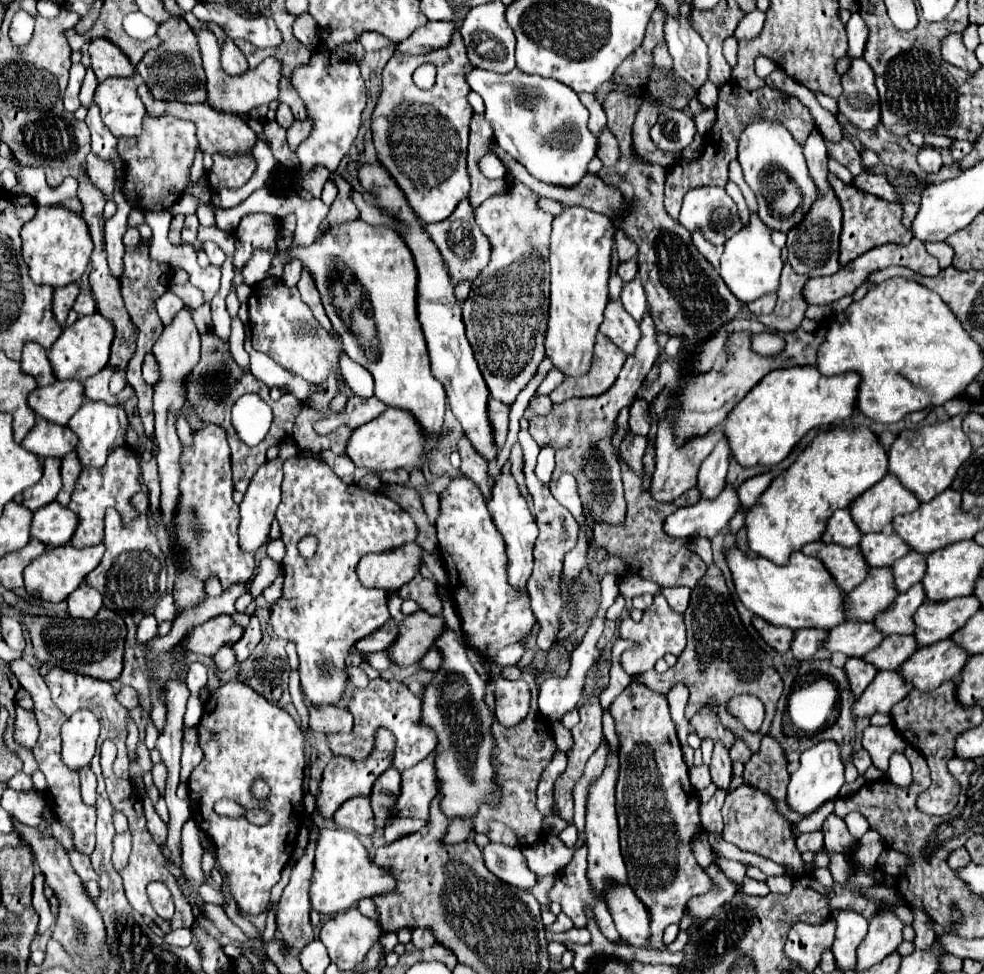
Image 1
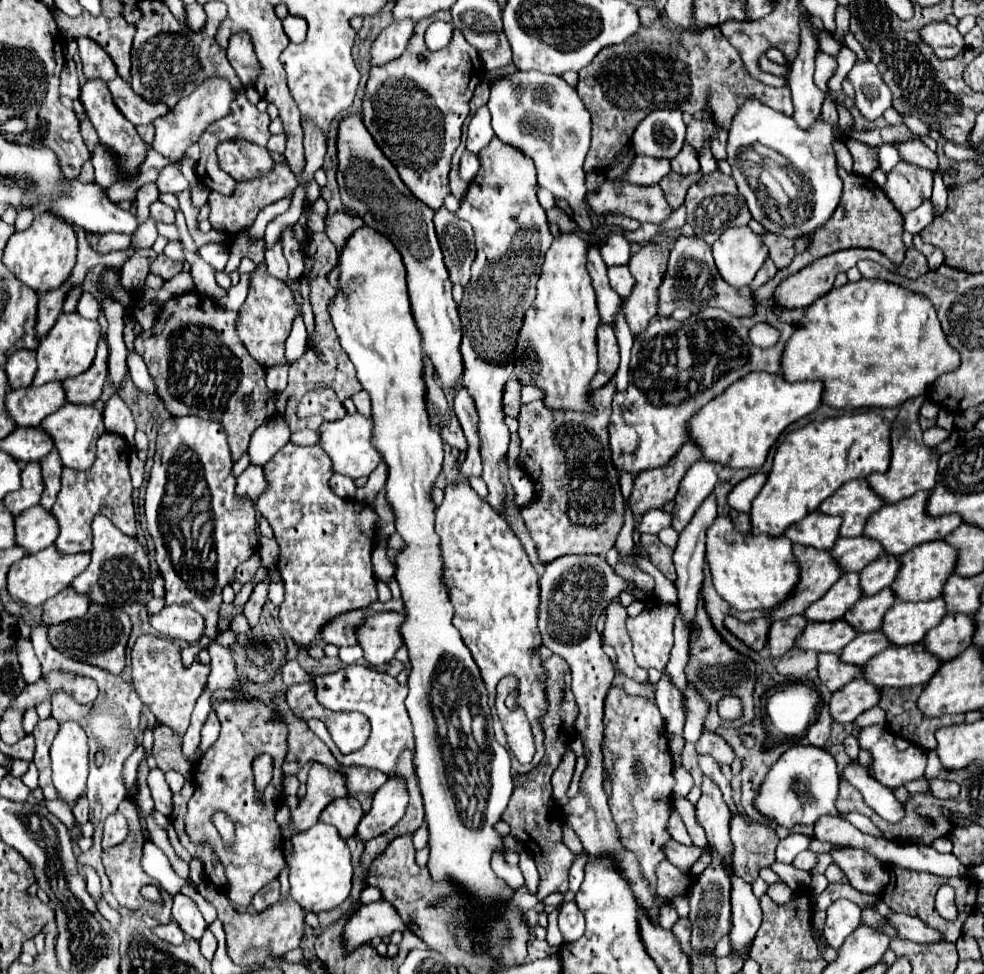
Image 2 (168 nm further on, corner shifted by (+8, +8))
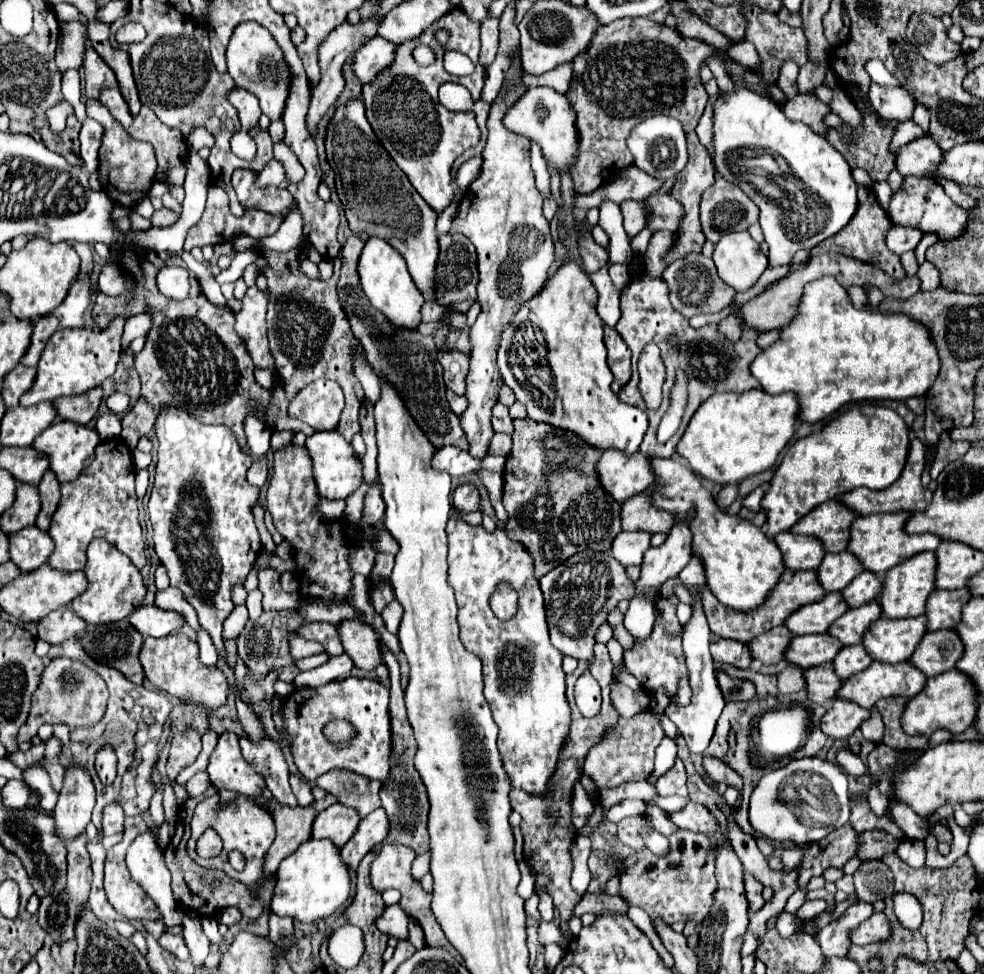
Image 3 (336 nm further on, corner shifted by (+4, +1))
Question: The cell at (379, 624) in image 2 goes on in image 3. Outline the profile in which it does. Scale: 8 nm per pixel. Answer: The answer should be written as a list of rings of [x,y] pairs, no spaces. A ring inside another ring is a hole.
[[[344,620],[338,630],[344,650],[352,658],[356,668],[376,670],[376,666],[382,664],[384,658],[384,652],[380,648],[382,642],[374,626],[362,620]]]

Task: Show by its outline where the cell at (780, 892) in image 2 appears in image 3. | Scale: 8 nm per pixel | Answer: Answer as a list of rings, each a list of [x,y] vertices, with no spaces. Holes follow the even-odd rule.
[[[780,912],[778,914],[778,922],[776,922],[776,930],[780,932],[780,936],[784,936],[784,938],[788,938],[788,936],[792,936],[796,930],[800,928],[800,922],[798,922],[798,918],[796,918],[796,914],[790,914],[790,912]]]

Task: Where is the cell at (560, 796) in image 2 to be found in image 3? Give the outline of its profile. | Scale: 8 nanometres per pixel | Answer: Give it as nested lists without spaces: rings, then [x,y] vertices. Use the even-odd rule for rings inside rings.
[[[578,782],[574,784],[572,798],[570,798],[570,806],[572,806],[572,822],[574,822],[576,828],[580,828],[586,822],[586,818],[592,814],[594,808],[592,808],[592,802],[586,796],[584,788]]]

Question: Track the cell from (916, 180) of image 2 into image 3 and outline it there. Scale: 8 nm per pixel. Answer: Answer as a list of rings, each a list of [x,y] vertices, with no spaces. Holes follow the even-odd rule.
[[[916,176],[904,178],[902,188],[892,194],[888,212],[890,212],[890,218],[894,224],[912,226],[912,228],[918,228],[922,232],[936,232],[940,240],[948,240],[948,238],[958,236],[964,230],[966,220],[968,220],[968,212],[964,208],[960,208],[958,204],[954,204],[944,194],[940,184],[936,184],[934,180],[916,178]]]

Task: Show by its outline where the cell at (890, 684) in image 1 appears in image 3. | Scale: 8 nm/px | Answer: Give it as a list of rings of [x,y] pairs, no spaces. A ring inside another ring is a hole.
[[[836,698],[832,708],[822,718],[822,732],[836,740],[846,740],[848,736],[854,734],[854,730],[860,728],[862,722],[870,718],[870,714],[872,710],[866,710],[854,702]]]

